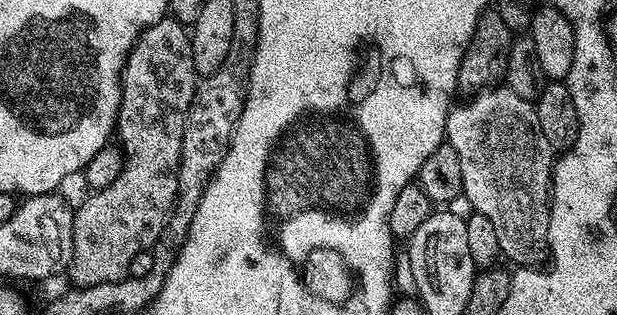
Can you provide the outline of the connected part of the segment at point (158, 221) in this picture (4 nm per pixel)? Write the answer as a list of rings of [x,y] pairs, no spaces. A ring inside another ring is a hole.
[[[163,18],[137,37],[121,72],[121,105],[115,125],[115,136],[121,139],[119,144],[123,149],[121,173],[102,192],[86,195],[86,200],[76,205],[73,213],[73,261],[69,263],[67,276],[73,279],[76,287],[99,286],[126,279],[131,258],[150,251],[161,239],[177,203],[177,175],[181,165],[185,117],[198,83],[193,42],[186,25],[172,18]]]

